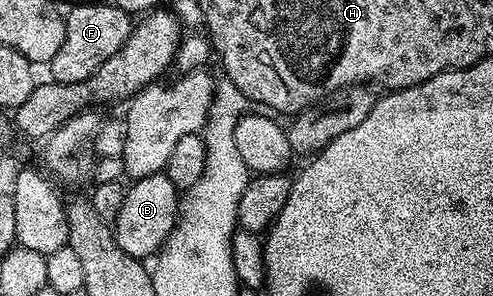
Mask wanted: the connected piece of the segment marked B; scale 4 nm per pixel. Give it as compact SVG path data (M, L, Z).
M166 172L140 177L130 184L125 203L121 203L121 215L117 215L113 223L115 242L121 251L125 251L125 255L140 259L154 258L175 229L181 193L173 183L169 183Z

